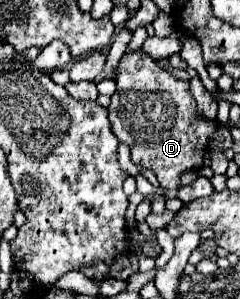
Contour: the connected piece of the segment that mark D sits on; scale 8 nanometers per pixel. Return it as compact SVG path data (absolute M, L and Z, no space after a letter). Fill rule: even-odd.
M142 49L124 53L118 65L116 93L108 107L108 119L116 137L130 145L132 161L144 169L154 171L162 189L176 189L180 175L202 165L202 155L208 151L208 137L214 133L216 123L198 115L196 101L188 83L170 75L154 59L146 57ZM134 93L156 95L158 101L134 101Z

